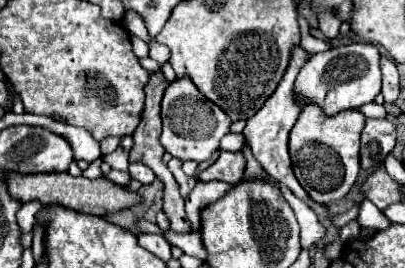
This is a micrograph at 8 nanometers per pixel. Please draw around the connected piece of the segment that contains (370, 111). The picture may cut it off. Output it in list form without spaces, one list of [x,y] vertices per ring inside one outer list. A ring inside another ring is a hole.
[[[369,102],[365,106],[359,108],[367,118],[375,118],[375,120],[385,120],[387,118],[387,112],[385,112],[385,106],[381,104],[375,104],[375,102]]]

